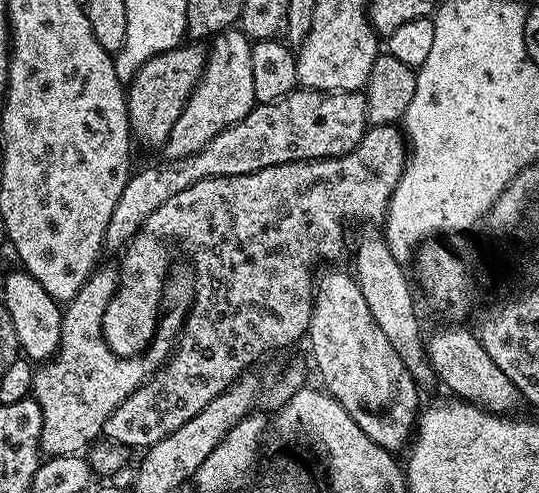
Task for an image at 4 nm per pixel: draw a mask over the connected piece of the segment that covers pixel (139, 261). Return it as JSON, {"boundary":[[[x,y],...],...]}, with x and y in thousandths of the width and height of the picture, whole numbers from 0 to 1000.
{"boundary":[[[685,254],[664,290],[647,312],[635,314],[629,320],[605,320],[594,327],[542,329],[527,331],[521,337],[490,339],[482,347],[464,349],[462,353],[443,353],[442,357],[404,357],[403,361],[384,361],[367,373],[360,373],[353,381],[345,381],[345,389],[330,389],[330,398],[315,398],[315,406],[308,406],[308,414],[301,414],[301,422],[293,422],[293,430],[278,430],[278,438],[263,454],[263,462],[250,475],[243,491],[237,493],[228,509],[230,525],[219,531],[219,570],[215,574],[215,590],[204,609],[204,617],[193,635],[189,649],[189,665],[193,667],[193,688],[197,698],[212,712],[221,726],[245,726],[250,718],[265,718],[276,702],[282,700],[282,688],[289,684],[293,667],[293,647],[301,635],[301,598],[308,578],[308,566],[314,562],[312,548],[312,499],[304,491],[334,491],[341,483],[341,491],[349,497],[349,515],[353,527],[375,527],[375,535],[386,527],[390,540],[397,540],[393,527],[430,527],[430,604],[434,604],[434,653],[430,653],[430,669],[397,669],[397,665],[375,665],[375,673],[354,669],[353,673],[338,673],[332,684],[330,700],[325,704],[319,728],[323,728],[323,779],[315,783],[308,771],[286,779],[282,787],[271,787],[275,799],[275,880],[286,884],[286,892],[301,892],[308,884],[315,884],[315,876],[330,876],[330,868],[338,868],[338,860],[345,860],[345,852],[353,852],[360,844],[367,844],[367,836],[375,836],[375,828],[382,828],[382,819],[390,819],[390,811],[397,811],[397,803],[404,803],[412,795],[419,795],[419,787],[429,783],[440,767],[447,765],[455,755],[469,748],[468,740],[488,722],[495,710],[519,710],[525,702],[542,702],[549,692],[562,688],[571,673],[571,659],[579,647],[579,615],[583,611],[583,554],[579,556],[579,540],[586,540],[594,531],[594,523],[601,535],[616,535],[623,521],[638,507],[638,465],[644,462],[646,450],[683,450],[675,454],[711,452],[720,438],[720,416],[731,398],[731,381],[738,381],[738,365],[746,365],[746,349],[750,347],[750,331],[753,327],[753,274],[740,254],[725,256],[694,256]]]}

